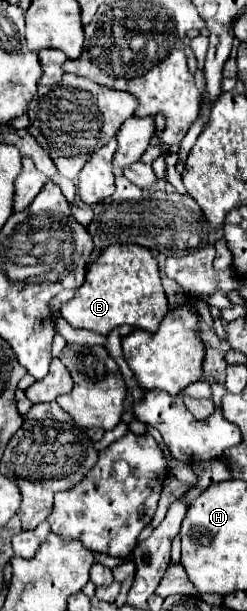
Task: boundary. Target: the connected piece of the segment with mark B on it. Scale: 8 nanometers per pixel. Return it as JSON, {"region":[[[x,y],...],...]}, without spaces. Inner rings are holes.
{"region":[[[110,246],[110,250],[104,250],[88,268],[86,282],[76,290],[70,302],[62,304],[60,312],[72,328],[86,328],[104,336],[122,324],[148,332],[158,330],[160,320],[168,312],[158,260],[142,246]]]}

